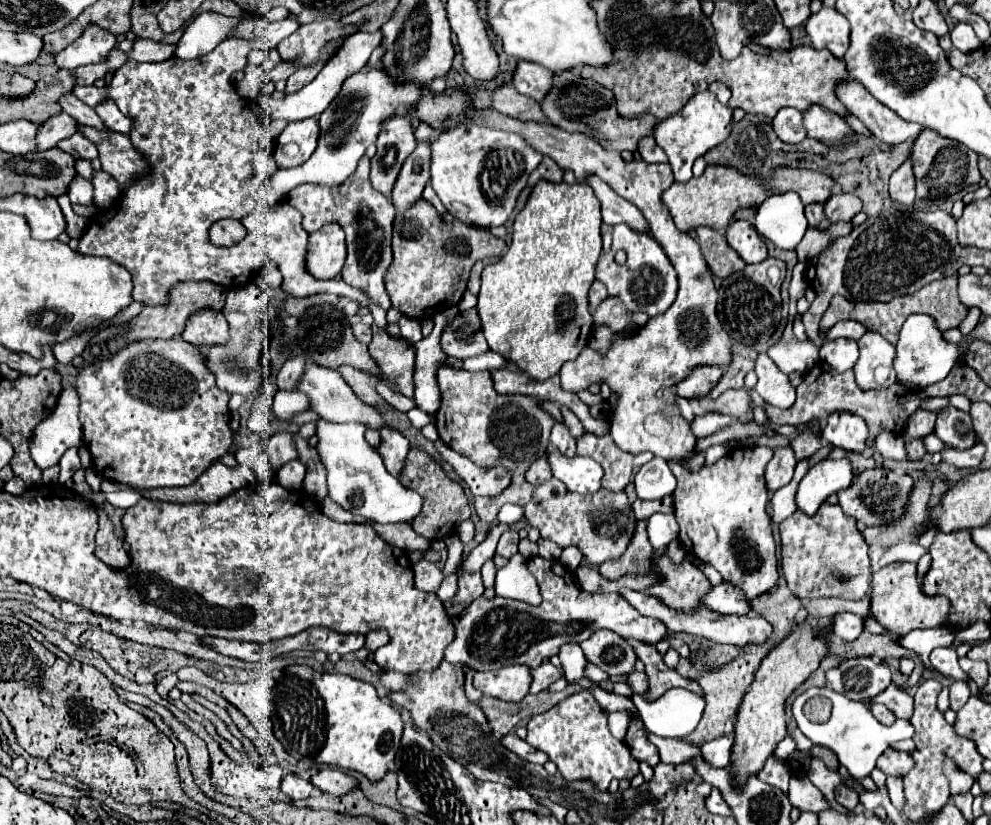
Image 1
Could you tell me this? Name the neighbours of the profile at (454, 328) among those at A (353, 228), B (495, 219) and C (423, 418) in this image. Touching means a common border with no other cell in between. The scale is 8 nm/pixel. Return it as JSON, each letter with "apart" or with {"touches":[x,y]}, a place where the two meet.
{"A":"apart","B":"apart","C":"apart"}

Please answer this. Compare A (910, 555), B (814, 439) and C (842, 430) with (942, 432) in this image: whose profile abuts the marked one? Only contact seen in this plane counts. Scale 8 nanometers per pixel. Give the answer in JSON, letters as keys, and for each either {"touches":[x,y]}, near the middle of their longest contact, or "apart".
{"A":"apart","B":"apart","C":"apart"}

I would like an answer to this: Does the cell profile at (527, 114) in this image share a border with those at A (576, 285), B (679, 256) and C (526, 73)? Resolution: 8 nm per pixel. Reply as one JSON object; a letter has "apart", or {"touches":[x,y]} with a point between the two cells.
{"A":"apart","B":{"touches":[519,119]},"C":{"touches":[525,95]}}

